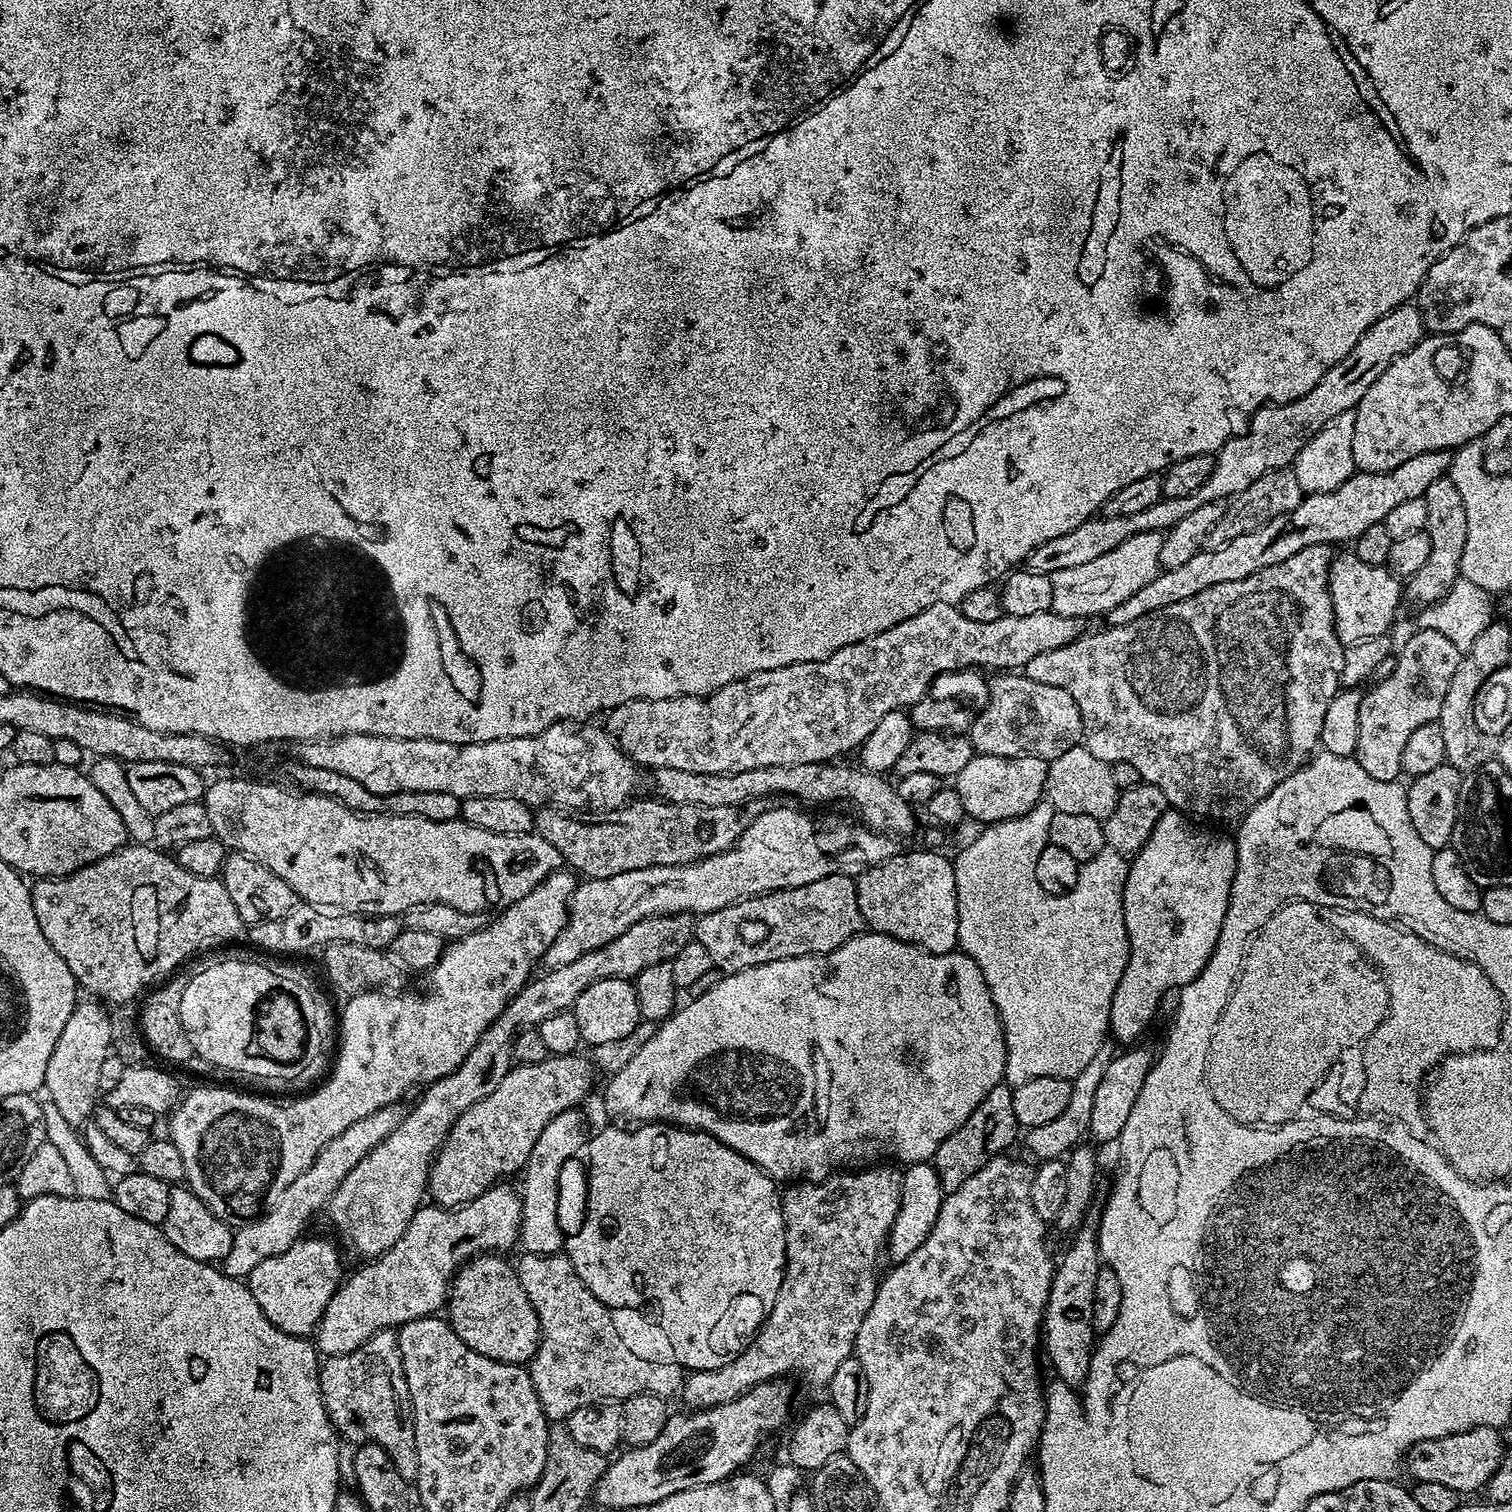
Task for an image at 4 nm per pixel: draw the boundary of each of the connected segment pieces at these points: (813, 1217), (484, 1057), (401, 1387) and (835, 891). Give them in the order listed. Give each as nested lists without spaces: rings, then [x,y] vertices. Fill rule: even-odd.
[[[868,1166],[863,1170],[844,1170],[839,1174],[833,1174],[827,1180],[818,1180],[815,1182],[792,1182],[783,1189],[782,1199],[780,1205],[782,1206],[782,1218],[784,1219],[784,1229],[786,1230],[786,1258],[788,1263],[784,1265],[784,1281],[778,1290],[778,1298],[774,1302],[774,1306],[770,1310],[770,1314],[765,1318],[764,1325],[756,1333],[756,1339],[740,1353],[736,1359],[731,1360],[725,1368],[715,1368],[709,1372],[692,1372],[684,1381],[682,1389],[682,1397],[688,1403],[687,1407],[692,1410],[699,1410],[701,1408],[711,1408],[713,1404],[724,1404],[727,1401],[738,1398],[747,1392],[756,1384],[760,1384],[763,1380],[773,1380],[775,1378],[785,1377],[788,1373],[796,1371],[800,1375],[805,1376],[812,1384],[820,1384],[820,1386],[827,1386],[830,1378],[834,1378],[834,1370],[838,1370],[838,1366],[842,1366],[844,1360],[849,1359],[853,1355],[856,1346],[856,1335],[862,1326],[862,1322],[868,1313],[868,1305],[874,1302],[876,1297],[875,1289],[878,1284],[878,1275],[872,1267],[876,1264],[876,1255],[882,1252],[882,1249],[888,1243],[888,1233],[892,1231],[896,1215],[900,1209],[900,1182],[902,1179],[899,1171],[895,1172],[892,1168],[876,1168],[880,1166]],[[836,1283],[848,1284],[852,1283],[856,1288],[869,1288],[869,1292],[864,1292],[860,1296],[862,1304],[856,1300],[847,1300],[844,1296],[835,1296],[831,1292],[831,1288]]]
[[[497,1018],[480,1036],[480,1041],[472,1047],[470,1054],[455,1072],[448,1076],[443,1076],[441,1080],[435,1080],[433,1084],[427,1085],[423,1089],[424,1097],[416,1104],[416,1109],[412,1113],[405,1115],[401,1119],[398,1127],[390,1133],[378,1146],[374,1146],[366,1155],[361,1158],[356,1166],[348,1171],[342,1178],[342,1182],[336,1188],[336,1192],[326,1205],[326,1212],[332,1215],[332,1224],[336,1227],[336,1232],[340,1235],[340,1240],[356,1256],[368,1256],[364,1258],[375,1258],[382,1255],[410,1226],[417,1208],[421,1207],[425,1199],[428,1186],[428,1169],[440,1150],[440,1145],[444,1143],[448,1132],[454,1126],[454,1122],[470,1106],[482,1102],[494,1090],[498,1090],[498,1082],[506,1078],[506,1074],[514,1067],[512,1056],[513,1037],[516,1036],[518,1028],[513,1026],[512,1020],[501,1020]]]
[[[382,1328],[358,1350],[329,1356],[320,1366],[320,1393],[332,1419],[332,1427],[352,1446],[377,1444],[390,1454],[398,1474],[415,1481],[418,1474],[418,1446],[414,1438],[412,1399],[402,1370],[402,1354],[396,1332]]]
[[[833,874],[831,876],[823,876],[814,882],[810,882],[806,886],[798,886],[793,888],[777,888],[774,892],[766,892],[757,896],[750,896],[747,899],[738,900],[736,904],[727,905],[724,909],[714,910],[713,912],[701,915],[695,921],[695,939],[700,941],[702,946],[706,946],[706,952],[710,954],[712,959],[713,969],[719,970],[724,974],[731,974],[734,972],[741,972],[747,968],[753,968],[759,964],[766,962],[774,962],[775,960],[785,960],[786,958],[798,958],[799,956],[822,956],[826,952],[833,952],[835,948],[840,948],[847,940],[852,940],[855,936],[861,935],[865,931],[866,925],[864,922],[864,915],[858,906],[858,894],[856,893],[855,879],[850,875]]]

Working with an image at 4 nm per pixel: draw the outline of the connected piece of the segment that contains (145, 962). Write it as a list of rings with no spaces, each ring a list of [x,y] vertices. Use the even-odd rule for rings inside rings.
[[[128,846],[68,876],[37,879],[30,888],[34,914],[38,918],[38,926],[42,926],[42,934],[46,934],[46,942],[58,950],[62,962],[70,966],[70,974],[74,974],[83,991],[85,988],[93,992],[91,995],[101,1001],[109,1000],[108,1004],[112,1006],[135,1001],[149,986],[175,973],[179,969],[176,967],[187,956],[234,939],[240,928],[242,932],[240,915],[230,894],[226,894],[223,879],[190,874],[163,851],[157,856],[148,856],[148,872],[140,872],[140,868],[136,868],[136,872],[128,876],[132,856],[128,856],[128,860],[124,860],[124,856],[128,856]],[[128,880],[132,880],[132,884],[148,884],[148,892],[152,892],[152,896],[148,896],[144,888],[140,888],[136,896],[132,896],[132,892],[124,892],[124,884],[128,884]]]

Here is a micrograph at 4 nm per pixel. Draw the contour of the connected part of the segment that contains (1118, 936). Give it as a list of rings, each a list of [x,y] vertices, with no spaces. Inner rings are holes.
[[[1042,798],[1026,814],[981,827],[981,832],[954,856],[958,948],[978,962],[982,978],[986,978],[1006,1042],[1004,1080],[1012,1086],[1030,1082],[1030,1078],[1071,1081],[1082,1074],[1085,1066],[1090,1066],[1094,1054],[1106,1043],[1110,1002],[1128,965],[1128,935],[1122,906],[1129,866],[1125,857],[1106,846],[1097,856],[1080,864],[1078,882],[1063,896],[1051,896],[1038,886],[1038,854],[1049,843],[1050,818],[1055,813],[1051,802]]]

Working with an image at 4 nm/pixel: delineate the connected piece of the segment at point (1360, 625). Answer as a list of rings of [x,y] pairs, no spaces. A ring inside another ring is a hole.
[[[1348,550],[1345,556],[1337,555],[1332,561],[1332,565],[1328,567],[1328,593],[1332,599],[1332,613],[1336,619],[1336,632],[1340,635],[1340,643],[1345,646],[1351,646],[1357,644],[1359,640],[1368,640],[1372,636],[1382,636],[1385,635],[1389,630],[1388,627],[1392,624],[1392,619],[1396,616],[1396,611],[1400,608],[1400,596],[1402,600],[1402,584],[1397,577],[1393,576],[1391,572],[1388,571],[1387,567],[1381,566],[1379,568],[1371,568],[1366,562],[1362,562],[1362,558],[1358,558],[1355,551]]]

